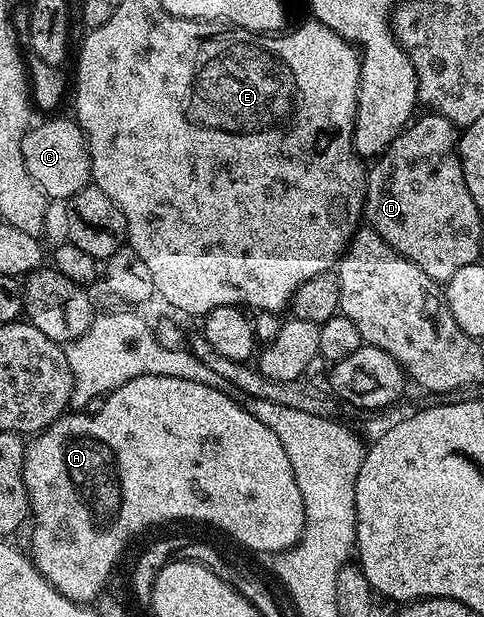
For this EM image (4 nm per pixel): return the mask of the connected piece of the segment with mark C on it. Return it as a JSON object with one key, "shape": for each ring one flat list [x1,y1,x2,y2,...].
{"shape":[[45,118,45,121,37,122,25,135,23,146,23,162,27,166,27,174,41,187,50,201,68,201,79,190,83,190,90,183,89,175,89,145,85,142,85,136,81,133,81,127,76,119,53,120,57,118]]}

